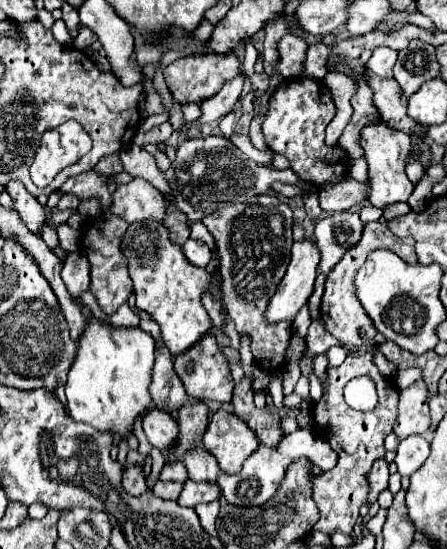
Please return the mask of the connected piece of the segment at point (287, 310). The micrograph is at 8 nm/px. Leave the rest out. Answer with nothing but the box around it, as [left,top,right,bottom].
[266,238,320,322]

